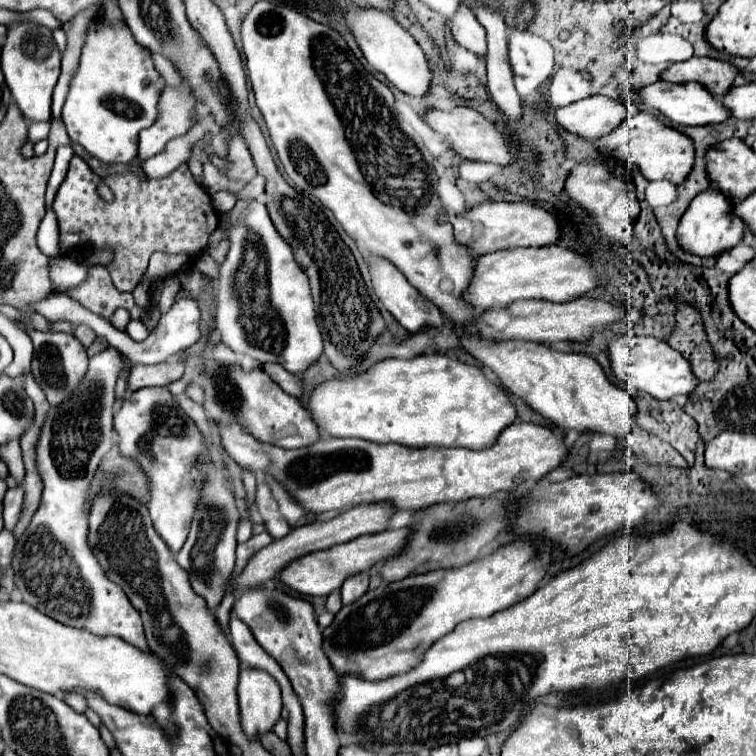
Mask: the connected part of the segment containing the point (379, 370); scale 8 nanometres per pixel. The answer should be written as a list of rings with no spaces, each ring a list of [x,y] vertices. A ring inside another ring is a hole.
[[[444,353],[416,355],[412,359],[384,359],[366,373],[350,379],[330,379],[314,389],[310,415],[318,427],[332,437],[358,437],[378,443],[400,443],[406,447],[466,447],[486,449],[494,439],[516,421],[518,411],[510,395],[488,381],[478,365],[466,365]]]

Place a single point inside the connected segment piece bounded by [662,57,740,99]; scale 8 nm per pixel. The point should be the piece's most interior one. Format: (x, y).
(717, 75)

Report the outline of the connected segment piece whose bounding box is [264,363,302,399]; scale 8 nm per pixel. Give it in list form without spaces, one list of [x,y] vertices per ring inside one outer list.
[[[276,363],[264,365],[264,371],[270,373],[270,379],[276,381],[288,395],[294,395],[296,399],[302,397],[302,381],[300,381],[296,375],[288,373],[284,367],[280,367],[280,365],[276,365]]]

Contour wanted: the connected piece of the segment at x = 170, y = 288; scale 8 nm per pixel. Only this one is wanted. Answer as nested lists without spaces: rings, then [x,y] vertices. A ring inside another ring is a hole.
[[[170,277],[164,281],[164,291],[162,291],[162,297],[160,297],[160,313],[168,313],[174,305],[174,299],[176,299],[176,293],[180,291],[180,283],[176,277]]]

